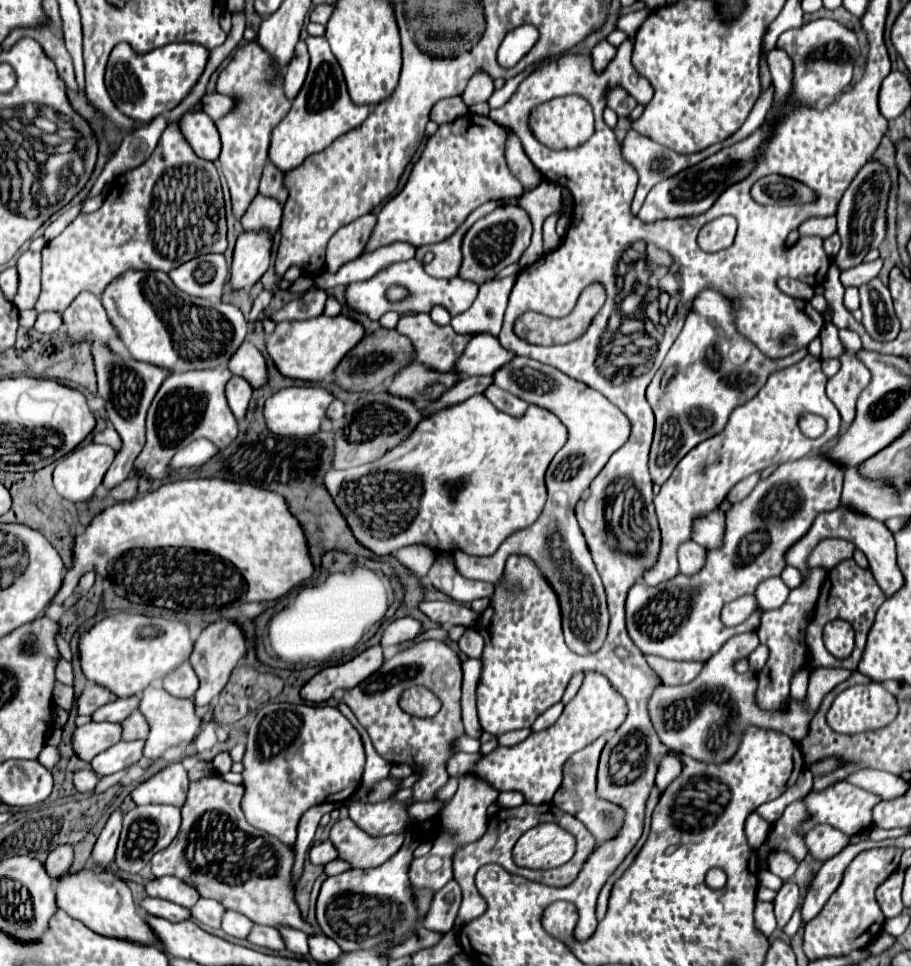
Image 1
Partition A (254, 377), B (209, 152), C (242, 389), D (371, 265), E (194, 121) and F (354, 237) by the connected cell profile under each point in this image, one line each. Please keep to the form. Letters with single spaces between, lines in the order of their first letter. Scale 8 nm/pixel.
A
B E
C
D
F

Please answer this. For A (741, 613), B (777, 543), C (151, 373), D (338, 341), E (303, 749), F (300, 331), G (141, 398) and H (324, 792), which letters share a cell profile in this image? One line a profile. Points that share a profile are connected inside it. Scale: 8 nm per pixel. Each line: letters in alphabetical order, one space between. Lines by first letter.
A
B
C G
D F
E H

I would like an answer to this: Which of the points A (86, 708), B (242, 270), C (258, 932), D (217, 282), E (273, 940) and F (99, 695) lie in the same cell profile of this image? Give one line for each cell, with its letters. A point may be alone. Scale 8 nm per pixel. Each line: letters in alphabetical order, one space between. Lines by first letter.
A F
B
C E
D

